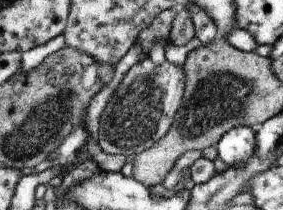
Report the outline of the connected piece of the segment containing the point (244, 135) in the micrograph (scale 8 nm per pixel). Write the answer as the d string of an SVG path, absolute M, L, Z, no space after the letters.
M239 125L224 133L214 148L224 165L235 166L245 162L254 153L254 146L254 129Z

